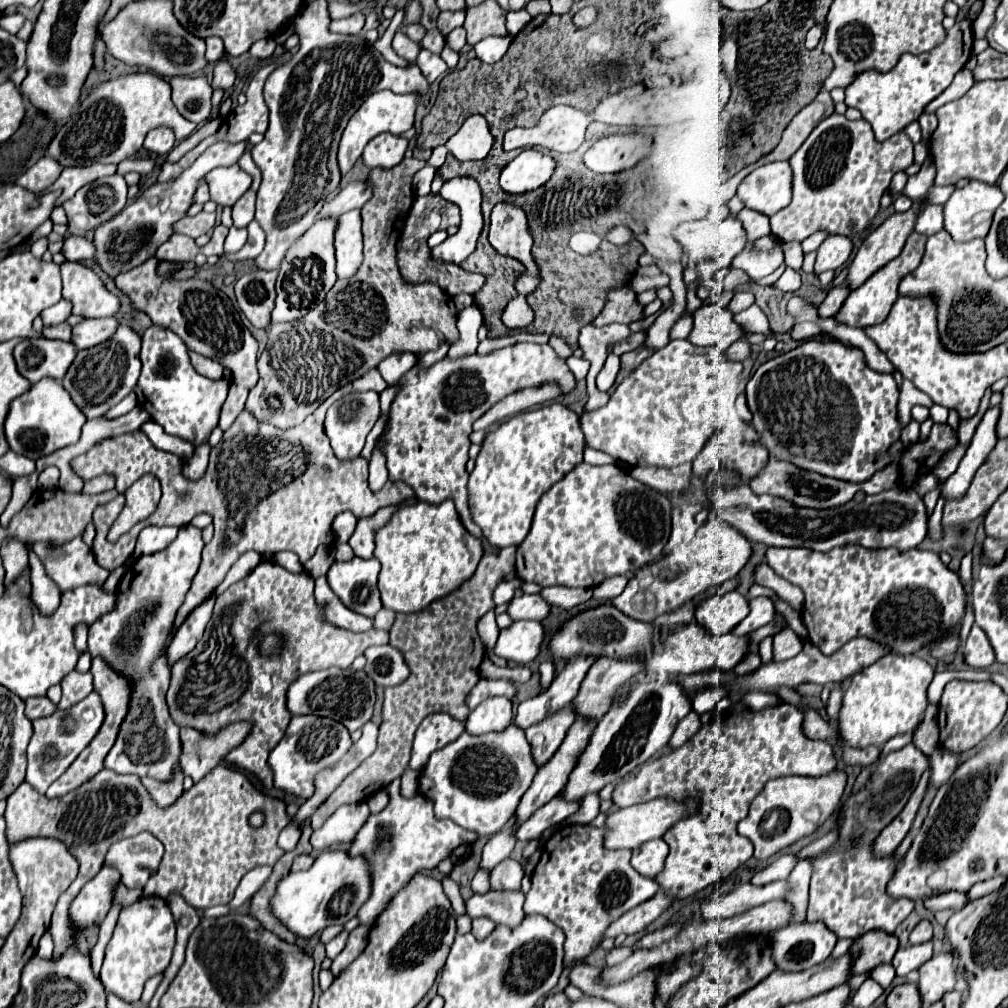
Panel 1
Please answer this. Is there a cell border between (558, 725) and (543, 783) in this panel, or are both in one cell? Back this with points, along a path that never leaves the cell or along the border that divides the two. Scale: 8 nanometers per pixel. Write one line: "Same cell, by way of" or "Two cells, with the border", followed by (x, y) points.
Two cells, with the border (539, 769), (545, 766), (546, 762), (549, 762), (552, 756), (556, 754), (564, 738), (566, 738), (570, 726), (578, 718)

